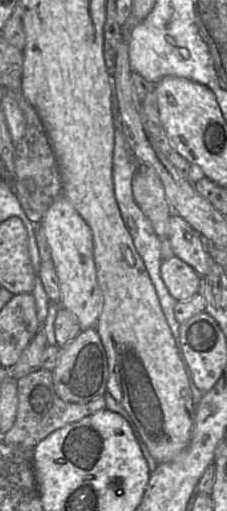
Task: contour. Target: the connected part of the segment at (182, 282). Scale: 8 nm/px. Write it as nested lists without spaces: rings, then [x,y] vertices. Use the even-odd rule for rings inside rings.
[[[176,256],[163,260],[160,276],[170,295],[177,301],[187,300],[200,291],[202,276]]]

